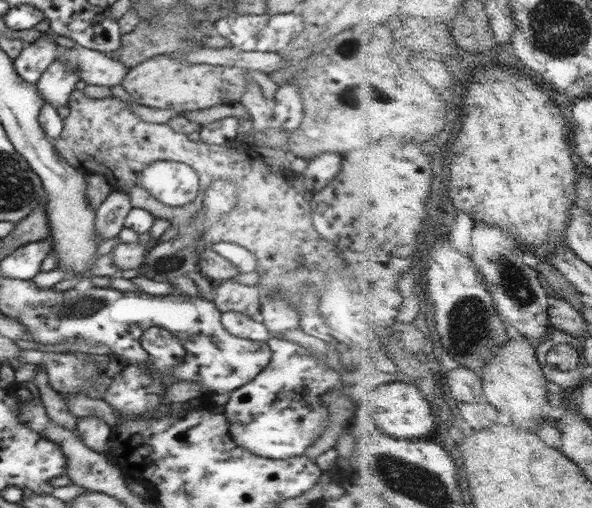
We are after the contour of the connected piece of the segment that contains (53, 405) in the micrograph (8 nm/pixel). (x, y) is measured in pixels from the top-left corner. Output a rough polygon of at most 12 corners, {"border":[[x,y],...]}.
{"border":[[45,366],[32,380],[51,421],[78,435],[79,418],[48,382]]}

